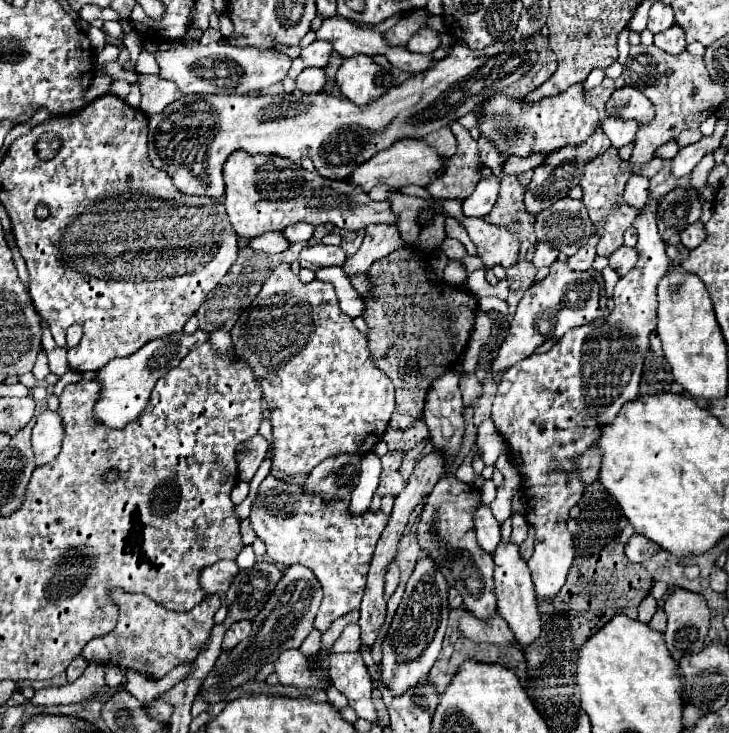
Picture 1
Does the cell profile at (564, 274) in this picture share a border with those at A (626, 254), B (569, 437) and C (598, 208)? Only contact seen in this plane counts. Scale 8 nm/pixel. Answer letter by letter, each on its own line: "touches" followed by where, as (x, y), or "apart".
A: apart
B: touches (580, 325)
C: apart

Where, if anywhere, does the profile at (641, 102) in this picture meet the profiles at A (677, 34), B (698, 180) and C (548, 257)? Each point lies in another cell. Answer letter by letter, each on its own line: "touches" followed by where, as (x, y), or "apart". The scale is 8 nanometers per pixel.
A: apart
B: apart
C: apart

